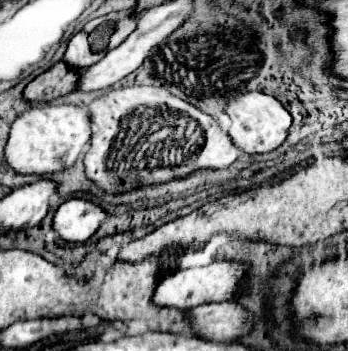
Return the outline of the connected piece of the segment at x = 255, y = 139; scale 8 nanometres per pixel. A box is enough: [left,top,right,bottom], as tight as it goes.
[226,92,292,154]

